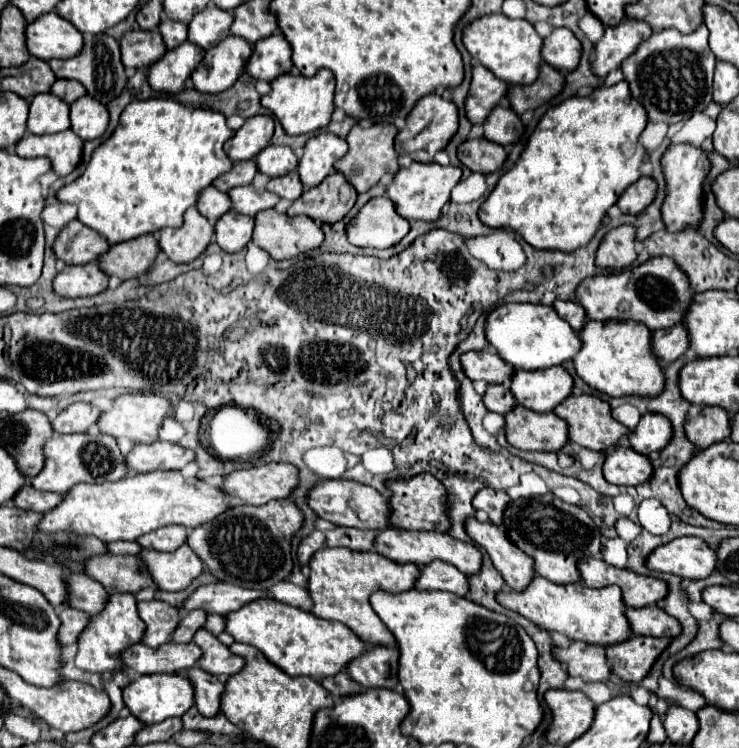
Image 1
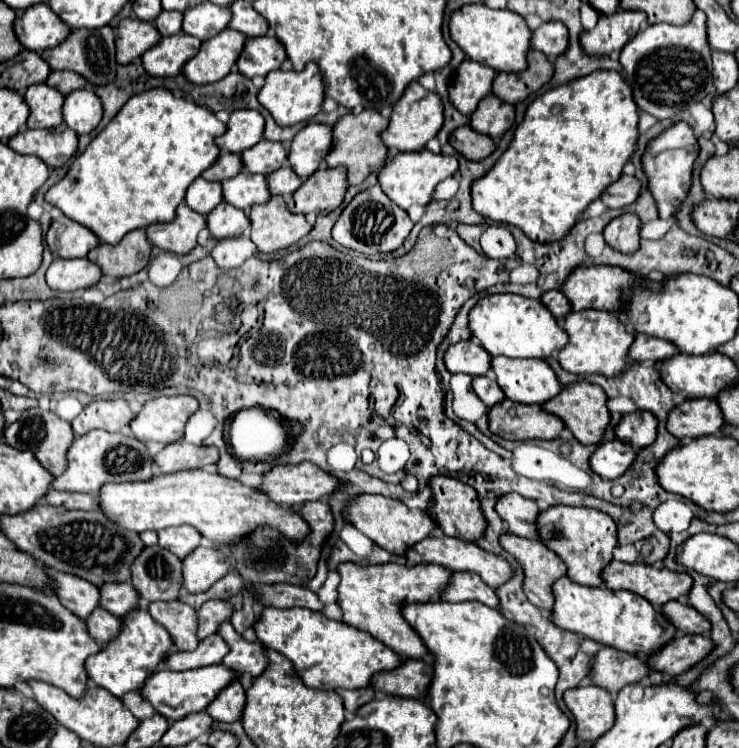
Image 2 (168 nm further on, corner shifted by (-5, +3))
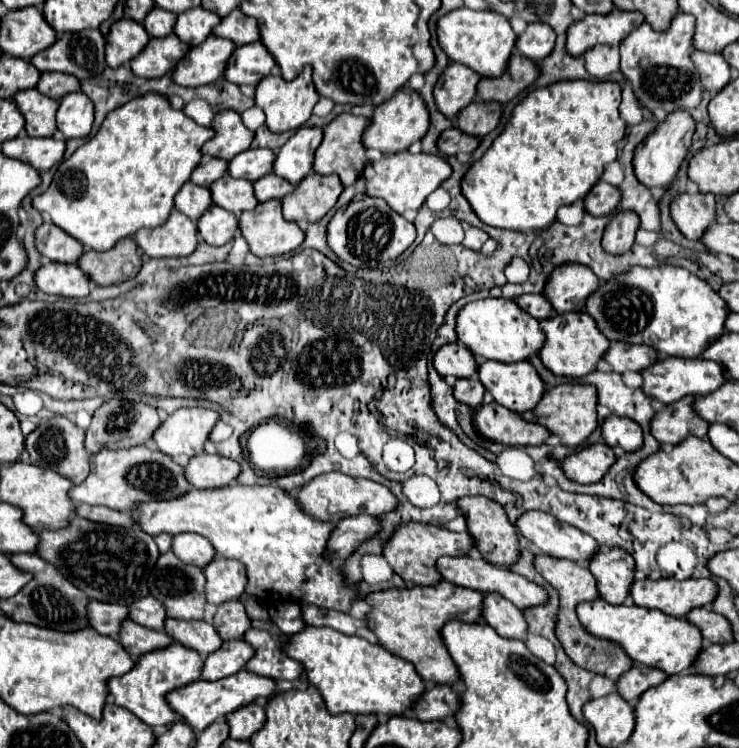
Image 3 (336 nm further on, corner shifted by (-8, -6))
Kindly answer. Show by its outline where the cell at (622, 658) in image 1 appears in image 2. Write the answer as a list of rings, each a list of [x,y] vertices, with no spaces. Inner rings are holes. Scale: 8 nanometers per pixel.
[[[679,635],[659,653],[649,657],[649,665],[663,673],[681,675],[701,663],[713,649],[715,645],[707,635]]]

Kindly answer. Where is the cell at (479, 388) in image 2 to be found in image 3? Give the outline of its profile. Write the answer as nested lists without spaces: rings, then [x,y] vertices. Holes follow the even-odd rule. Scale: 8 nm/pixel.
[[[472,376],[472,378],[462,378],[454,386],[454,396],[458,402],[470,406],[470,408],[480,408],[484,404],[484,386],[482,382]]]

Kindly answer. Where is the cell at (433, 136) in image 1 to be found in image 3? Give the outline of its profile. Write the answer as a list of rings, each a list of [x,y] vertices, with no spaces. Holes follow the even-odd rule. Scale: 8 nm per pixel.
[[[402,86],[388,102],[376,106],[370,128],[364,132],[362,142],[366,148],[378,148],[382,154],[398,154],[410,148],[410,144],[420,142],[430,128],[430,114],[422,96],[410,86]]]

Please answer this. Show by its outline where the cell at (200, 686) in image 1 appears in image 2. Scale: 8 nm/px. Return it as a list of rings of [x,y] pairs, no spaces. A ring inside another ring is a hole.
[[[239,681],[231,683],[229,687],[225,687],[215,701],[207,707],[207,711],[211,713],[211,717],[219,723],[233,723],[239,721],[245,709],[245,689],[241,687]]]

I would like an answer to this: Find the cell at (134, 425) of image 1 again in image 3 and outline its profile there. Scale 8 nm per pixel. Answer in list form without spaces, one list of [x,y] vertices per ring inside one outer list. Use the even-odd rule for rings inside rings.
[[[180,408],[172,412],[152,434],[156,448],[174,462],[184,464],[190,456],[202,452],[202,446],[218,422],[218,414],[206,408]]]

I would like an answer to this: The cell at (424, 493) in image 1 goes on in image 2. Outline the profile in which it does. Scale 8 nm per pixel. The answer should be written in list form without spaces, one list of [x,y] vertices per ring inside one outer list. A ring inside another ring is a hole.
[[[433,477],[431,479],[431,491],[433,491],[433,507],[429,509],[429,515],[435,517],[435,523],[441,527],[441,531],[449,537],[457,537],[469,543],[475,543],[485,535],[487,519],[483,515],[477,491],[471,485],[465,485],[457,479],[449,477]]]

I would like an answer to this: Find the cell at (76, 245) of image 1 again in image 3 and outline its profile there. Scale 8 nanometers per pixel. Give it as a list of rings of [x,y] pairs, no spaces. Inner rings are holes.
[[[44,220],[44,224],[38,226],[36,248],[44,258],[62,264],[74,264],[84,254],[84,246],[50,220]]]

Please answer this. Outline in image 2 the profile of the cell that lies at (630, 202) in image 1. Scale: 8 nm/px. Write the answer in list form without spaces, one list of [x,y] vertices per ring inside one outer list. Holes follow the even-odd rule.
[[[621,175],[613,185],[609,185],[609,189],[605,189],[605,193],[601,193],[599,199],[611,209],[621,209],[631,205],[637,199],[639,189],[641,189],[641,183],[635,177]]]

